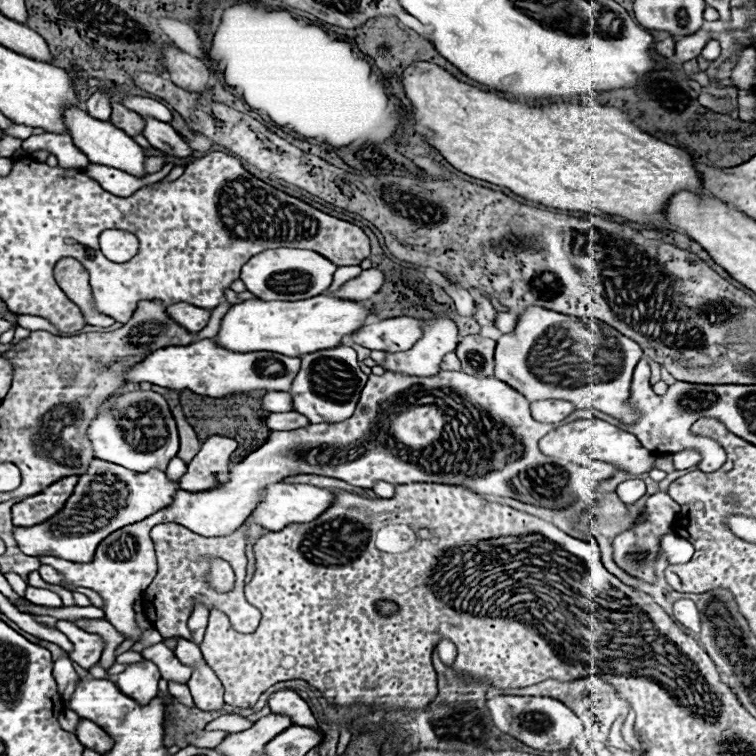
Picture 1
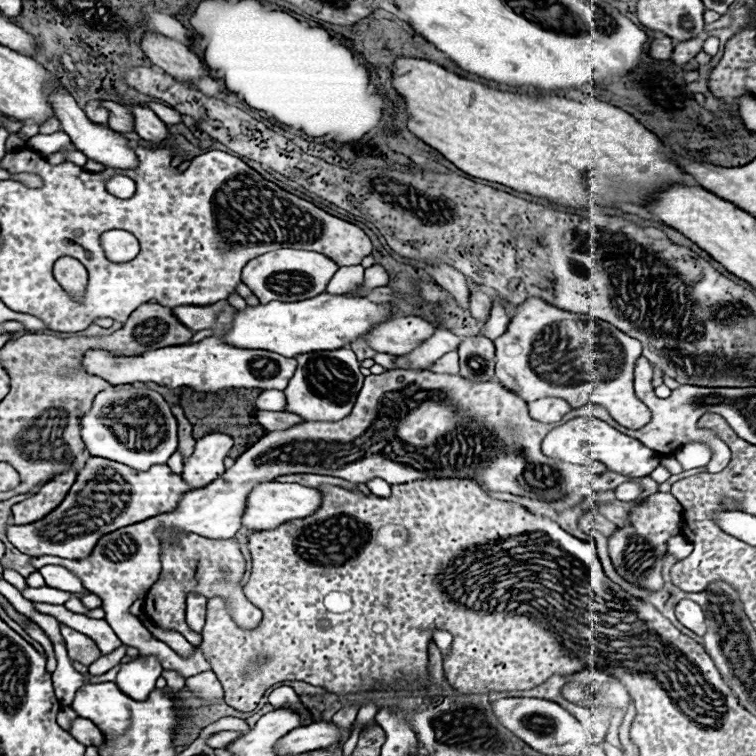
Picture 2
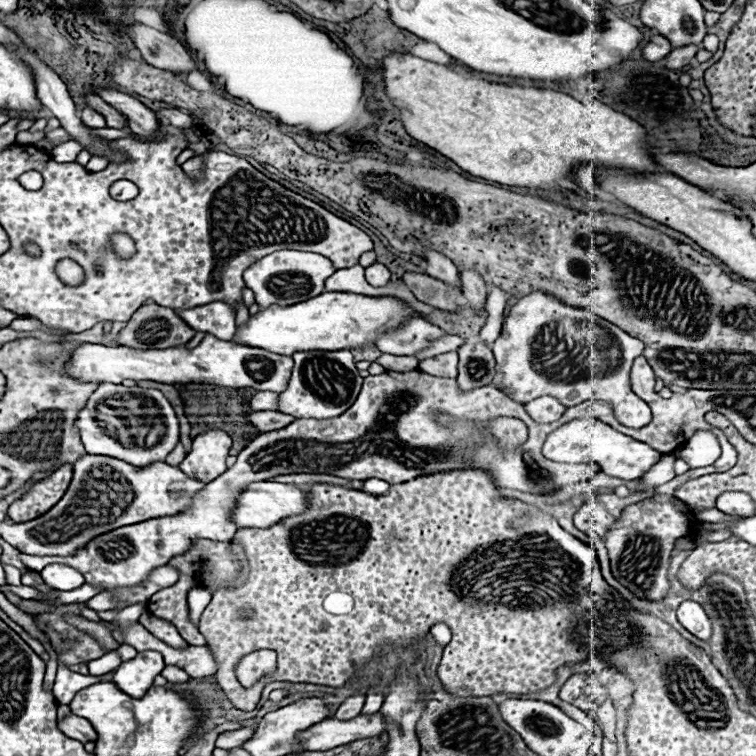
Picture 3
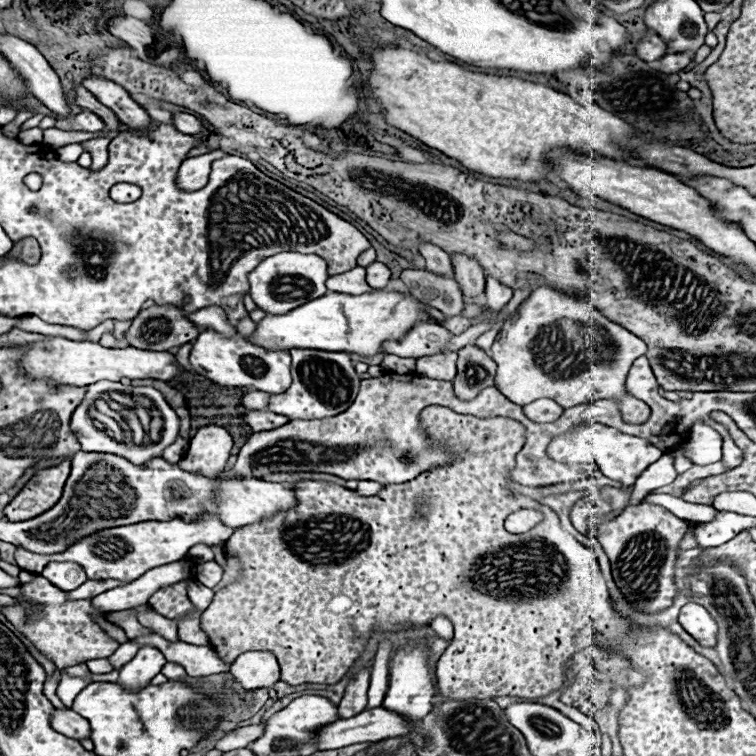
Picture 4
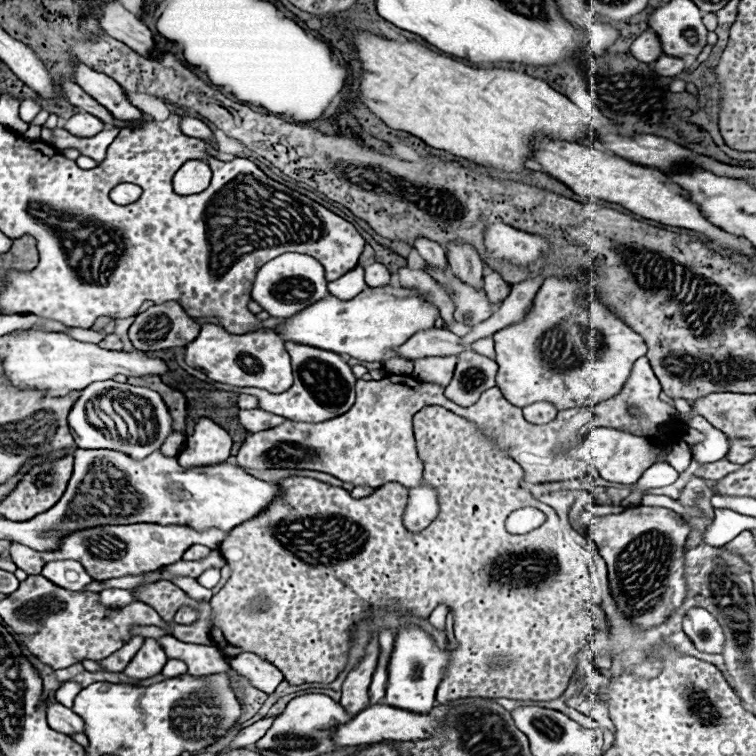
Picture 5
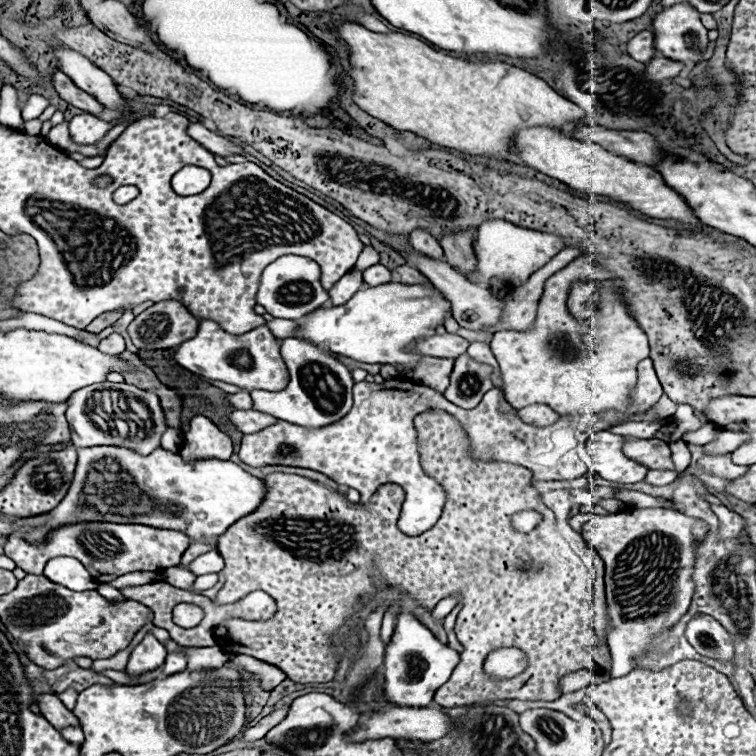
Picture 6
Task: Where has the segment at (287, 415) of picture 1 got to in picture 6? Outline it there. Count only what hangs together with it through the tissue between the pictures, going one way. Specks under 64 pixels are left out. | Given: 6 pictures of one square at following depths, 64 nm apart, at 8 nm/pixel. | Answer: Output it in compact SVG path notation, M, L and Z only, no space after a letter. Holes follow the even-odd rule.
M234 410L230 414L230 422L244 434L254 434L258 430L268 428L270 424L276 424L278 418L274 416L266 416L262 412L254 412L254 410Z

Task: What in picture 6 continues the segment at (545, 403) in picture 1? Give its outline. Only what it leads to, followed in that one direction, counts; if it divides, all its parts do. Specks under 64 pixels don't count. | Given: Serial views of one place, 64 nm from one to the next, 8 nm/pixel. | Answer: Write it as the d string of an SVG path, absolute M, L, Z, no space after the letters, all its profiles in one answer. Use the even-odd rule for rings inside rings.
M532 404L532 406L520 408L518 414L522 416L522 420L526 420L526 424L534 424L534 426L546 426L558 420L558 414L546 404Z

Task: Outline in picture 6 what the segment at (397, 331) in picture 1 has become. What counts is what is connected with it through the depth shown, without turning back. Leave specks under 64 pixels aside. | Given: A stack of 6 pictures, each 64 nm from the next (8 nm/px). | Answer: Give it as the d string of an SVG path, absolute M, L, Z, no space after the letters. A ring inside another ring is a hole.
M432 334L432 336L424 336L418 338L414 342L414 346L408 346L408 352L420 354L420 356L434 356L434 358L458 358L460 354L464 354L468 350L468 340L464 340L458 334Z

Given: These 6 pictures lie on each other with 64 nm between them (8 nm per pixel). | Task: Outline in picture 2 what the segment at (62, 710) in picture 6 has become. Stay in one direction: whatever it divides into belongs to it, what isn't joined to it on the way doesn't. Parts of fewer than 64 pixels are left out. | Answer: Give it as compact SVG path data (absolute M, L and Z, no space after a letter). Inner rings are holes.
M76 718L68 730L78 742L82 742L84 746L96 746L96 748L102 748L106 744L106 738L104 734L96 728L96 724L92 724L90 720L86 718Z

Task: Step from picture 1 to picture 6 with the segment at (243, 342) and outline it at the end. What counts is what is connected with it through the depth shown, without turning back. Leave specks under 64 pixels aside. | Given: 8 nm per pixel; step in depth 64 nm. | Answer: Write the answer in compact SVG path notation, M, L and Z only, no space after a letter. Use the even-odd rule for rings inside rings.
M380 284L374 288L358 290L346 304L324 304L298 322L296 338L308 340L334 354L342 354L366 364L402 364L408 366L400 376L412 378L412 370L422 356L404 352L406 344L412 344L418 336L430 336L438 324L444 324L450 302L438 290L420 284Z

